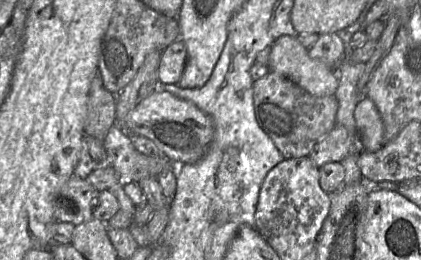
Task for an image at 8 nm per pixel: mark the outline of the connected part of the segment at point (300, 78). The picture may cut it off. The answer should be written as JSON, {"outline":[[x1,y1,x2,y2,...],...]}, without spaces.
{"outline":[[282,35,271,46,269,55,269,71,277,72,293,81,307,92,316,96,334,95,338,89,338,73,324,62,313,59,297,39,297,36]]}

